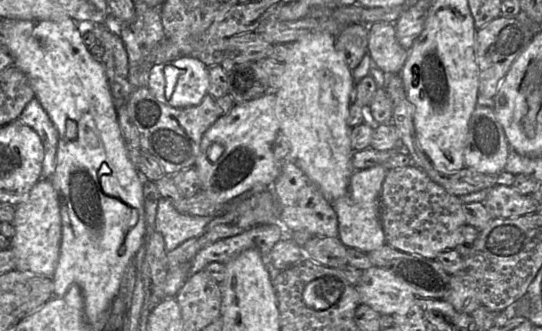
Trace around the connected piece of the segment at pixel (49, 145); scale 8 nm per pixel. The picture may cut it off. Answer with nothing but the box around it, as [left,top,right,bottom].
[18,98,58,179]

